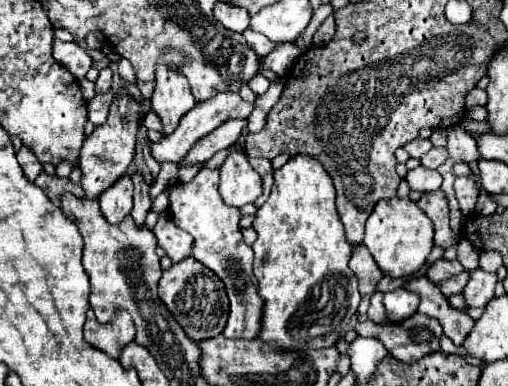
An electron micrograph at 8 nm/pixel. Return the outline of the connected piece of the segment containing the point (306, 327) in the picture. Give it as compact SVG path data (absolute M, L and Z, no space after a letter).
M309 155L291 157L273 173L273 177L275 183L271 195L259 207L253 221L253 229L257 231L257 241L253 243L253 275L257 277L257 291L263 299L259 339L265 343L273 341L279 351L315 351L333 347L343 335L343 327L347 327L357 313L361 301L357 279L347 265L351 245L345 239L343 223L335 209L335 187L323 165L319 165L319 161L315 163Z

